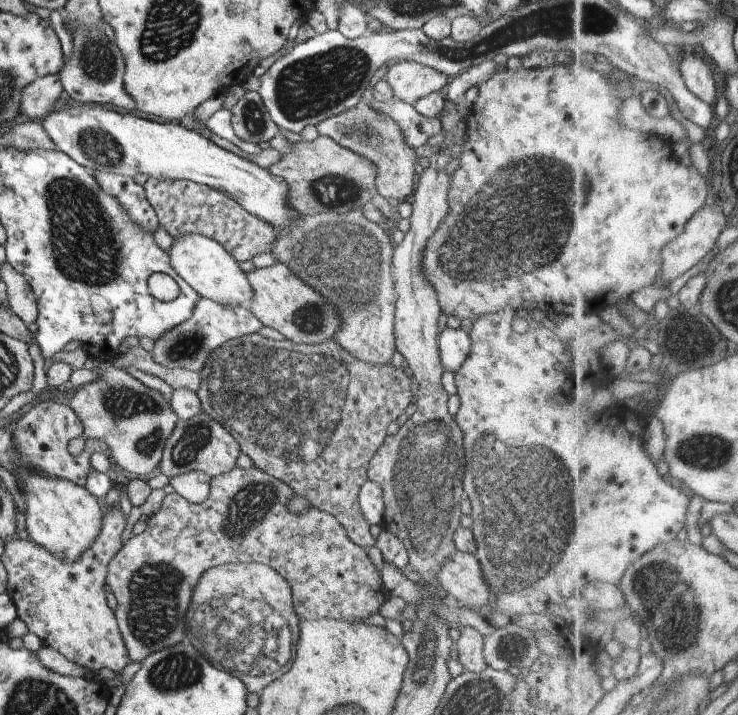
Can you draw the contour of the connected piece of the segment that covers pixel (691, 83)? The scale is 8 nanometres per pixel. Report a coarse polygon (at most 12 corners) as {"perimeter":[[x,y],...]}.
{"perimeter":[[686,51],[681,74],[701,100],[717,100],[717,82],[703,53]]}

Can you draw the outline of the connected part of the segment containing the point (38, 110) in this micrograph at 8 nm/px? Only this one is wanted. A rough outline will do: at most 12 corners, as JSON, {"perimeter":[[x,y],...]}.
{"perimeter":[[57,73],[21,90],[19,113],[45,118],[59,100]]}

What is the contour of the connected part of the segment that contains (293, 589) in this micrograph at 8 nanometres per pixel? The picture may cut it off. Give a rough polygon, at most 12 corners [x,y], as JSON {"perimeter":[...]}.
{"perimeter":[[255,467],[165,495],[107,565],[130,661],[185,640],[205,570],[263,562],[301,620],[384,602],[334,516]]}

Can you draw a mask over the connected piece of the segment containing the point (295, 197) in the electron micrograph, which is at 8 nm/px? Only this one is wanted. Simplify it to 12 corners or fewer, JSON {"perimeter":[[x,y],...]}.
{"perimeter":[[329,136],[266,169],[297,214],[339,216],[377,196],[373,162]]}

